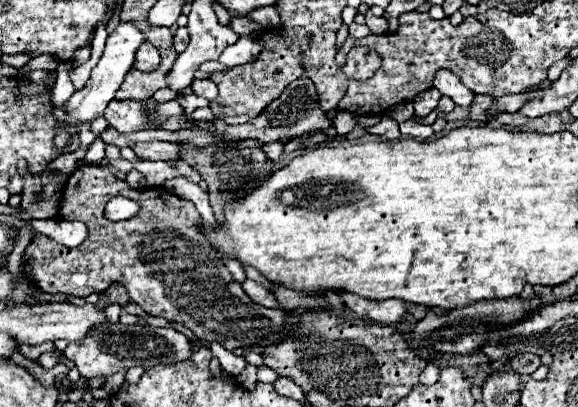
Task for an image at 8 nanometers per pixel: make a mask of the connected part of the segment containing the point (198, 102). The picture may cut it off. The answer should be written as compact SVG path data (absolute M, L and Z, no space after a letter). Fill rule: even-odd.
M184 95L178 99L178 103L182 105L186 115L192 115L192 111L196 111L198 107L208 107L208 101L204 97L198 97L198 95Z

